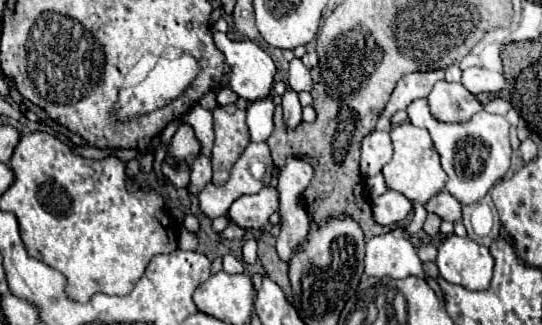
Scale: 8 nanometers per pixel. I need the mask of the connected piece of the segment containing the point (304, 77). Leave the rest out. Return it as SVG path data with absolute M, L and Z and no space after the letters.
M294 58L290 62L290 72L288 72L288 82L290 82L290 88L294 92L312 92L312 78L310 78L310 70L302 64L302 60Z

